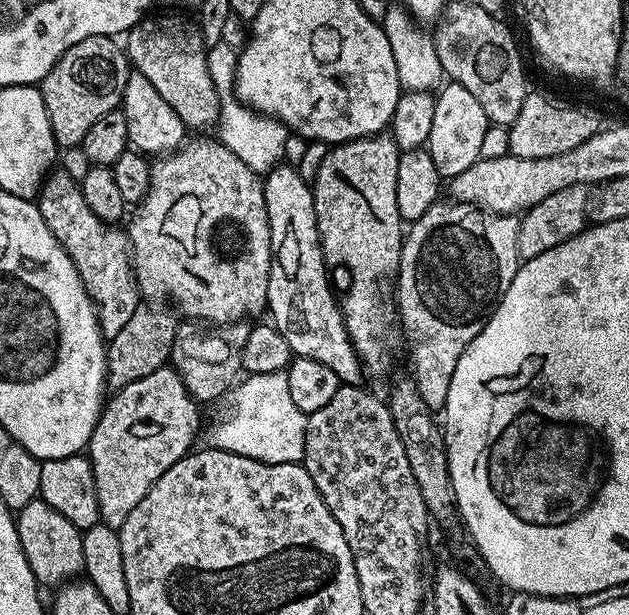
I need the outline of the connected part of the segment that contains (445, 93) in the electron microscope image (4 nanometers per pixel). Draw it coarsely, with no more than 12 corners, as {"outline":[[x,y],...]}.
{"outline":[[457,82],[435,98],[427,149],[442,179],[481,158],[491,123]]}

